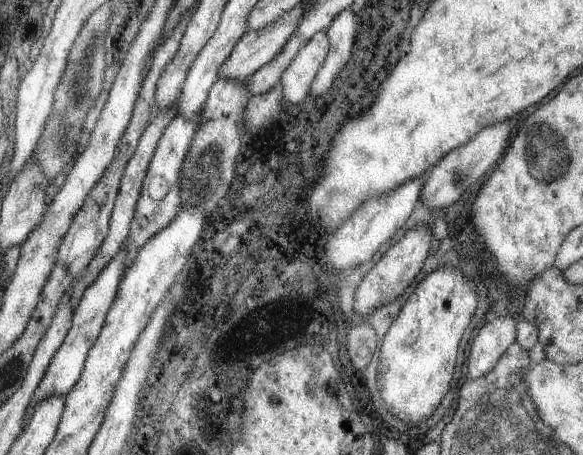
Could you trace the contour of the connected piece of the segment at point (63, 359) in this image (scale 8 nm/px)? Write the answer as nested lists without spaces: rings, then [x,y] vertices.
[[[122,247],[120,252],[110,260],[110,264],[100,272],[98,278],[84,291],[77,310],[73,311],[73,326],[70,327],[68,334],[66,334],[65,342],[62,343],[57,354],[53,356],[53,360],[45,372],[40,386],[34,392],[33,400],[30,402],[26,412],[25,424],[28,424],[28,420],[31,420],[34,406],[38,402],[48,400],[50,396],[65,396],[76,386],[84,371],[90,348],[93,348],[93,344],[97,342],[102,327],[105,326],[106,315],[109,314],[110,307],[113,306],[114,299],[117,298],[117,290],[121,284],[122,272],[125,272],[125,269],[126,248]]]

